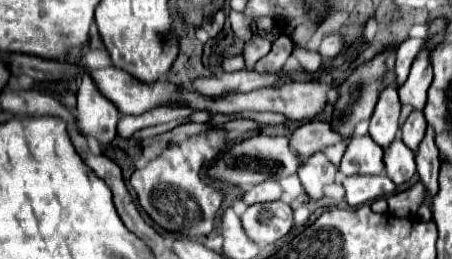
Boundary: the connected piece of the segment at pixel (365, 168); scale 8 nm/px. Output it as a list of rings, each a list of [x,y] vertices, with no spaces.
[[[370,135],[352,137],[340,163],[344,175],[380,175],[384,173],[382,147]]]

